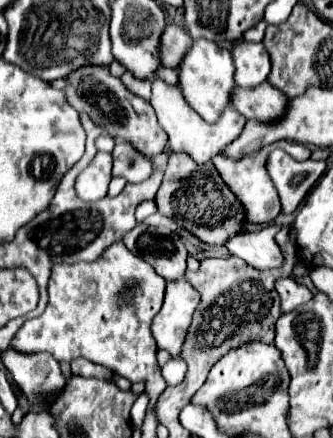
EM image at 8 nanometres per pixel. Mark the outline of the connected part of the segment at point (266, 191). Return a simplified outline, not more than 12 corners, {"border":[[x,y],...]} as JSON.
{"border":[[275,141],[253,157],[217,155],[215,169],[249,225],[272,224],[279,191],[267,173],[273,149],[309,159],[307,145]]}

